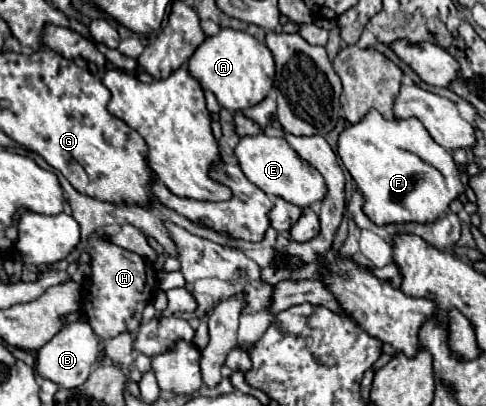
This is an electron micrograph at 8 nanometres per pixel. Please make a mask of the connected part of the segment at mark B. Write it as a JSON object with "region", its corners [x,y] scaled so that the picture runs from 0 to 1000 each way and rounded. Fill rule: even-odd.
{"region":[[[158,791],[150,800],[134,800],[130,815],[121,815],[105,840],[97,840],[76,865],[72,904],[76,904],[76,919],[88,933],[109,938],[126,958],[146,958],[146,953],[163,953],[179,938],[187,909],[195,904],[195,894],[204,884],[204,865],[208,865],[204,835],[195,830],[183,796],[179,791]]]}

